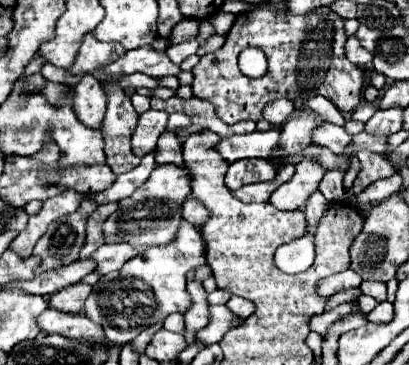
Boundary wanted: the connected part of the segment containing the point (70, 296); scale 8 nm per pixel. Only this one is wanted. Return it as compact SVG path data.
M80 282L80 284L68 286L68 288L52 294L50 304L52 304L52 308L56 308L60 312L80 312L90 292L92 292L92 286Z

